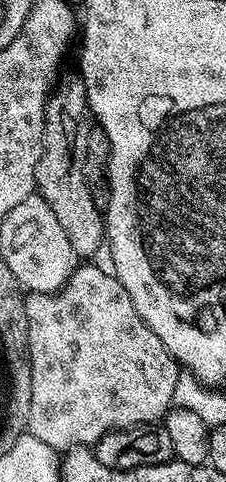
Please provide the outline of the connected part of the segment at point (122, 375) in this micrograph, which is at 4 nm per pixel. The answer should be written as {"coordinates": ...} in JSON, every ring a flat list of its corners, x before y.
{"coordinates":[[95,263,76,268,58,293,27,293,27,354,31,356,32,403,27,432,57,451,93,447,109,431,162,422,172,408,173,391,181,372,165,343,137,315,129,291,121,287,114,272,98,269]]}

